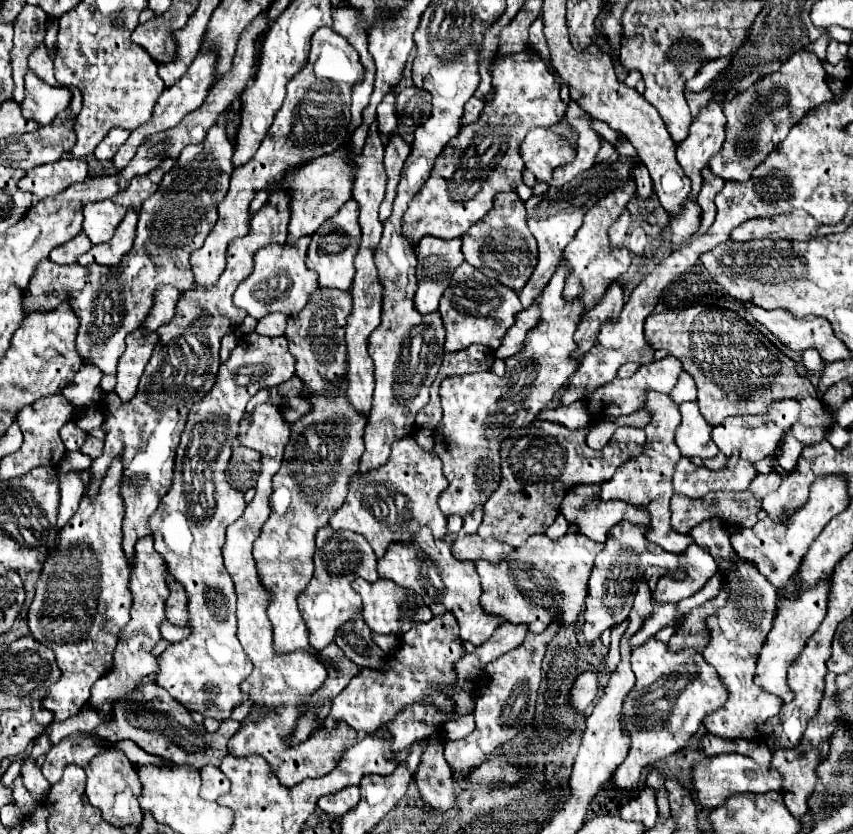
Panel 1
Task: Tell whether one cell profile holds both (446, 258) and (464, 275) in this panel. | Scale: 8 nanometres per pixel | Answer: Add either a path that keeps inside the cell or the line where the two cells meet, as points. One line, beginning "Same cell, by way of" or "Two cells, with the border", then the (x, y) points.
Two cells, with the border (438, 310), (440, 299), (442, 298), (444, 291), (447, 289), (447, 286), (451, 284), (451, 276), (454, 274), (454, 271), (463, 262), (465, 262)

